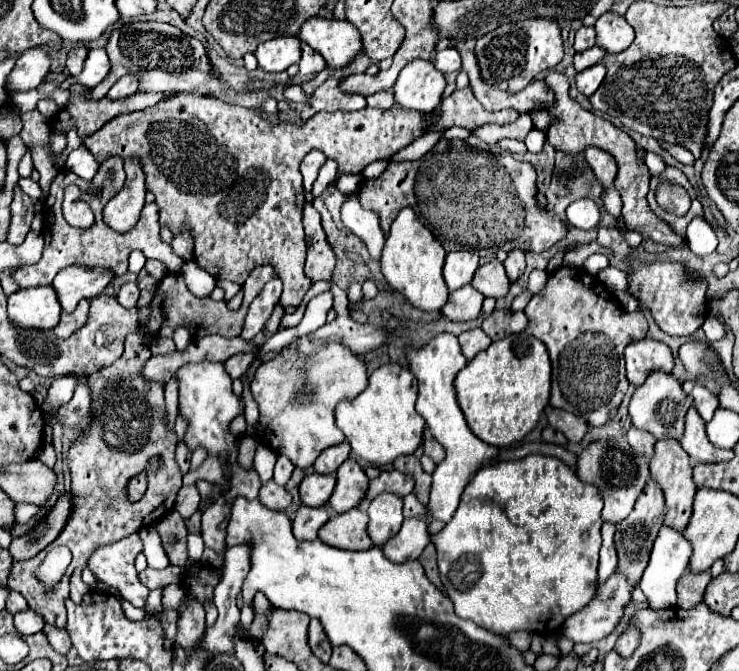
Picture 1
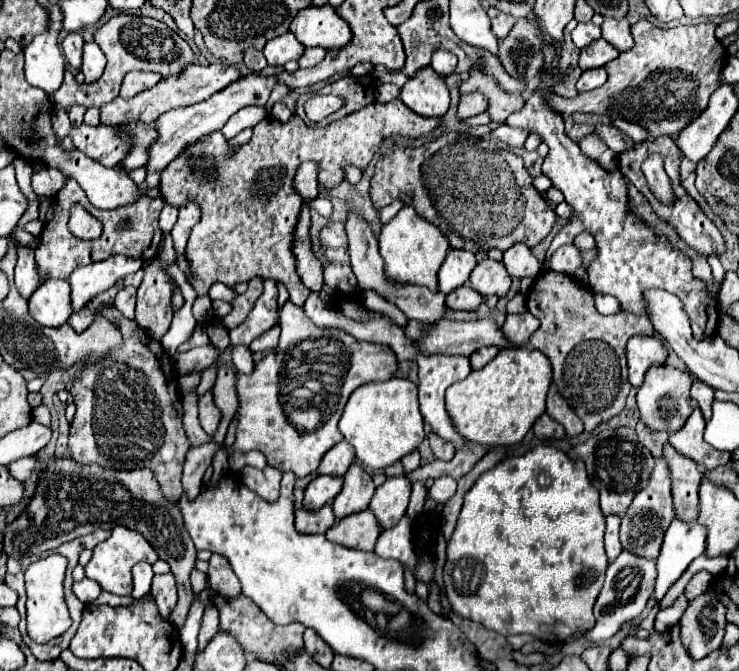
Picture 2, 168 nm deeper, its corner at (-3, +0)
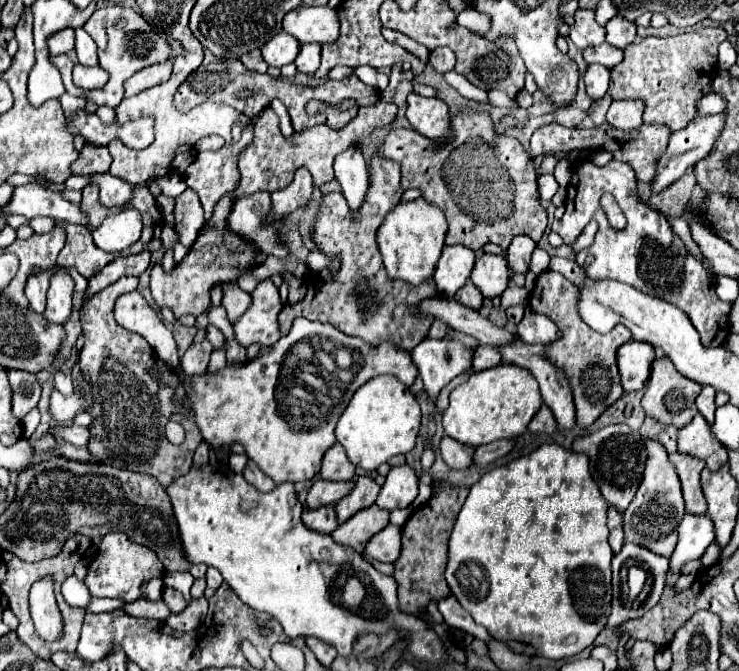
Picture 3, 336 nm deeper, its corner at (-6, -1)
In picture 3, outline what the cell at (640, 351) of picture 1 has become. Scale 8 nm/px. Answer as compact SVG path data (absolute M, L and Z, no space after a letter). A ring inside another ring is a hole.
M627 341L617 349L617 365L623 391L637 391L647 385L653 359L655 351L649 343Z

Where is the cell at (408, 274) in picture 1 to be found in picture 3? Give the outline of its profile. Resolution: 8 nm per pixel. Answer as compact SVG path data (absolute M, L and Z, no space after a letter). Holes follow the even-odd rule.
M423 197L415 201L399 201L383 219L377 231L377 245L383 257L383 265L391 279L403 279L411 285L419 285L433 277L439 251L443 249L447 233L445 215L439 207L427 203Z

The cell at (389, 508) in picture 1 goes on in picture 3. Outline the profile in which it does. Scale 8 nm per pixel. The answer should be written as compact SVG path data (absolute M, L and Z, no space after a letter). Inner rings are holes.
M405 463L399 467L393 467L381 487L381 493L377 497L377 505L393 511L409 507L417 497L417 475L415 471Z

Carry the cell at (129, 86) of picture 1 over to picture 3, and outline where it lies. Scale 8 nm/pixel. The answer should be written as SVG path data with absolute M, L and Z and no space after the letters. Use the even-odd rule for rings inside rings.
M173 59L155 63L155 65L149 65L149 67L137 71L131 79L125 81L125 97L133 97L139 91L145 91L147 87L165 83L171 77L171 71L173 71Z

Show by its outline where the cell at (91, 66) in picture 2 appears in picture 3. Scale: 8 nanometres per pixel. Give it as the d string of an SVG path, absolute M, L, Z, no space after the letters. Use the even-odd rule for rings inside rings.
M83 27L75 29L75 51L81 65L97 65L97 47L95 41L87 35Z

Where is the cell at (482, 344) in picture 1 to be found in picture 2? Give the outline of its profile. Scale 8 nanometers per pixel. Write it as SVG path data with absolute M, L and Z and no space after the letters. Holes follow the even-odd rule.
M482 346L482 348L478 348L476 352L472 352L470 364L472 364L474 370L476 370L476 368L482 368L482 366L486 366L496 354L498 354L498 346Z

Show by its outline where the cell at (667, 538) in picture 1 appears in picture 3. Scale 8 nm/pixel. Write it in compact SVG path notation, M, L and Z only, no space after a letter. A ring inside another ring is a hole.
M685 515L679 525L679 543L671 557L671 569L681 571L681 565L691 559L701 559L705 549L715 541L713 521L707 515Z

